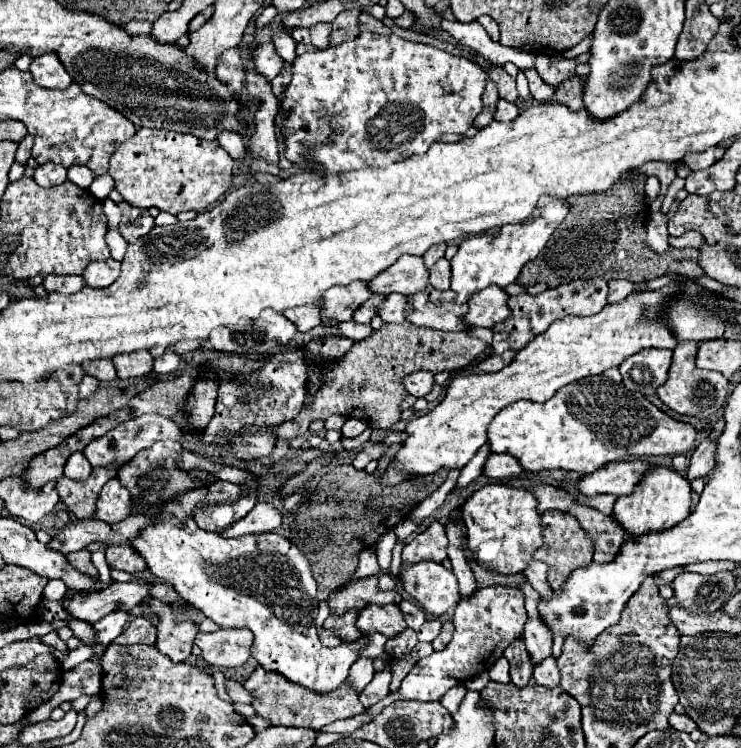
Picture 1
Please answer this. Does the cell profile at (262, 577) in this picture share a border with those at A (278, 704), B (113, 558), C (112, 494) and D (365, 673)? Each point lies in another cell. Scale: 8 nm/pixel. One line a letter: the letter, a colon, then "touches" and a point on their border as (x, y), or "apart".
A: touches (299, 684)
B: touches (139, 554)
C: touches (130, 505)
D: touches (349, 669)

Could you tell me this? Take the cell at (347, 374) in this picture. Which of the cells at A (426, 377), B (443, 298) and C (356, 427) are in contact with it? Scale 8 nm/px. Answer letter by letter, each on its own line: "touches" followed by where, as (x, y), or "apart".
A: touches (410, 374)
B: touches (434, 328)
C: touches (360, 418)

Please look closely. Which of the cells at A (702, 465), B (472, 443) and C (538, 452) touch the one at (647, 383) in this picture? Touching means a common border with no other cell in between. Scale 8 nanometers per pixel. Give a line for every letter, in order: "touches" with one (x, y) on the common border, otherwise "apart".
A: apart
B: touches (645, 348)
C: touches (633, 390)

